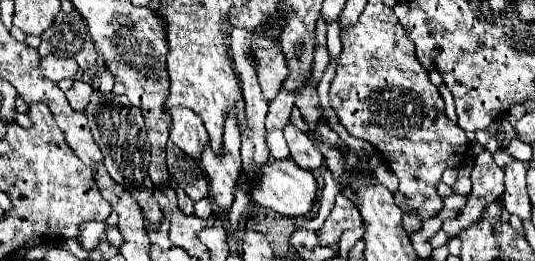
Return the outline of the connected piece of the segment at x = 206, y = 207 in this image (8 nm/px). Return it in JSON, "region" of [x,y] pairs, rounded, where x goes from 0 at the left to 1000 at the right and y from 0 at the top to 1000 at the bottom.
{"region":[[[381,755],[381,762],[366,770],[366,778],[363,778],[363,816],[366,816],[374,839],[389,839],[389,831],[400,816],[396,778],[393,778],[393,755]]]}

